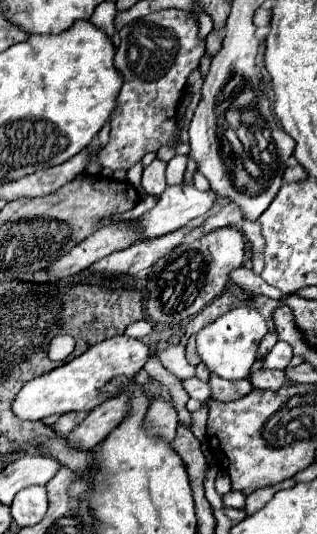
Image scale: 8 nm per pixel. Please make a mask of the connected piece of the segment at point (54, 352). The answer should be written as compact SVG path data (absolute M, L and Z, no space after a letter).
M56 336L52 342L50 342L50 348L48 348L48 356L52 360L66 360L74 350L74 340L70 336Z

